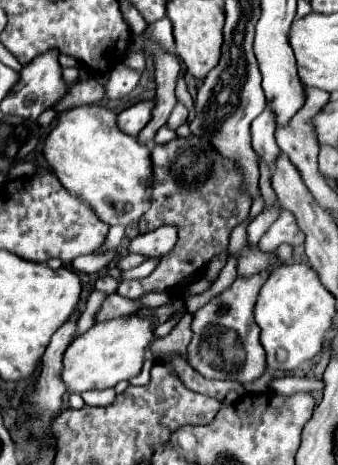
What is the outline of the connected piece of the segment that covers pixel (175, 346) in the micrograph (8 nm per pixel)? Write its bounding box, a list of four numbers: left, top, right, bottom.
[150,313,192,369]

